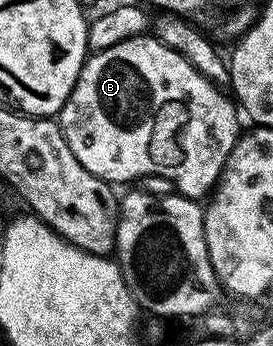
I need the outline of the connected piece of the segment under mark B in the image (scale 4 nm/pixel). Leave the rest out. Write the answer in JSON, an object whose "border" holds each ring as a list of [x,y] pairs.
{"border":[[[144,33],[135,36],[131,40],[123,40],[119,44],[111,44],[111,48],[98,50],[86,57],[85,66],[79,72],[77,83],[73,85],[71,96],[66,100],[63,109],[61,109],[59,125],[63,136],[67,140],[67,144],[71,148],[71,152],[75,152],[75,160],[79,160],[79,164],[83,164],[83,168],[87,168],[87,172],[99,176],[104,182],[110,184],[129,182],[132,178],[137,180],[147,174],[167,176],[167,180],[173,182],[173,188],[176,193],[182,194],[184,198],[201,200],[221,181],[221,170],[225,166],[225,161],[231,156],[238,137],[242,133],[243,127],[241,127],[240,120],[237,119],[237,114],[239,115],[239,107],[236,101],[222,87],[216,86],[211,80],[207,80],[207,76],[200,74],[190,62],[183,56],[179,56],[179,52],[175,52],[175,48],[167,48],[167,44],[163,44],[160,38]]]}

